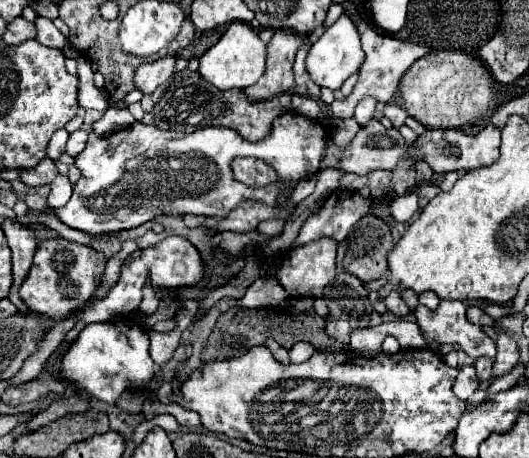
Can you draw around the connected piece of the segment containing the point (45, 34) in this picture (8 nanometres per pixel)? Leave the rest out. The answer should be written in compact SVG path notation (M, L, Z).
M36 16L34 26L36 26L36 40L38 40L40 44L50 46L50 48L64 48L66 38L64 38L64 36L60 34L60 30L52 24L52 20L42 18L42 16Z

